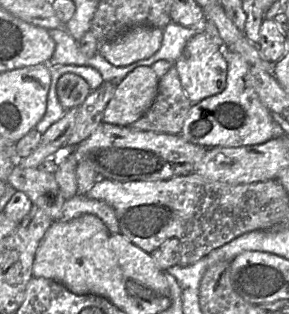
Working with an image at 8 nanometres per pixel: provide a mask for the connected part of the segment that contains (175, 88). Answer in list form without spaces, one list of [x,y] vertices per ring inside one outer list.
[[[173,64],[159,79],[158,93],[150,108],[129,127],[140,131],[178,135],[192,105]]]

